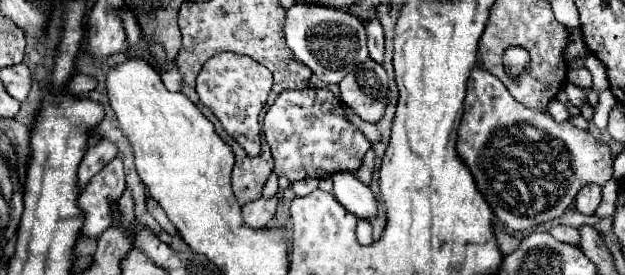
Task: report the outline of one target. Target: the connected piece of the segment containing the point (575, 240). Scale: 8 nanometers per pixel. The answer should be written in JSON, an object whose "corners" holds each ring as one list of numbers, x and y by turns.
{"corners":[[553,226,549,230,549,234,559,240,559,242,567,242,567,244,579,244,579,232,571,226]]}

